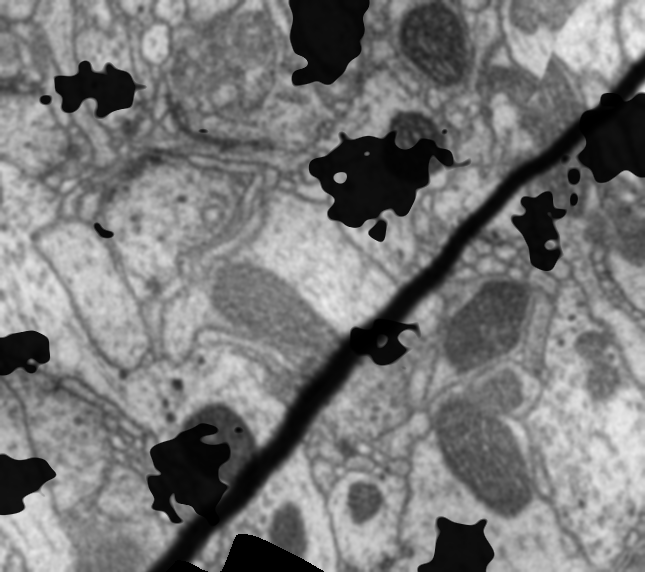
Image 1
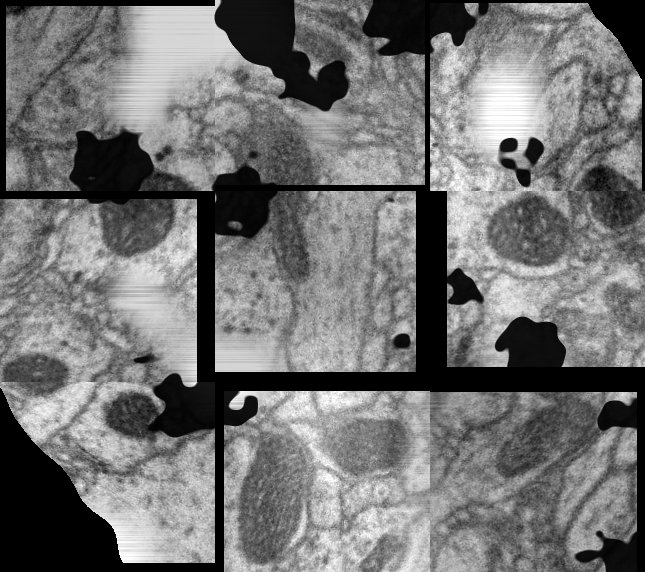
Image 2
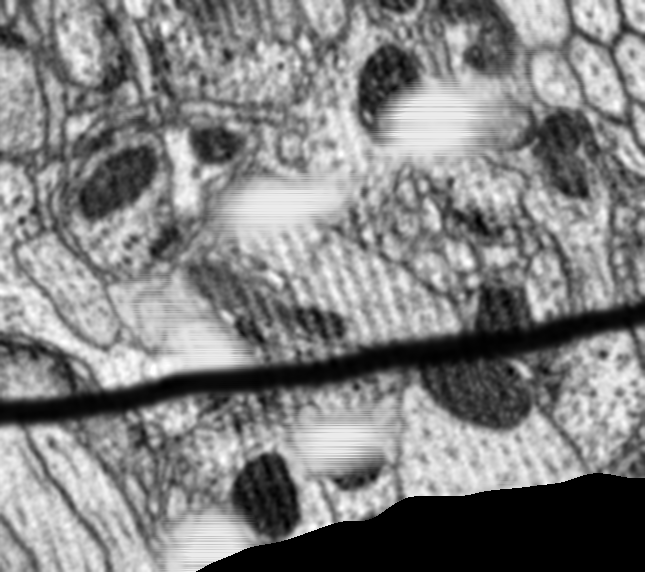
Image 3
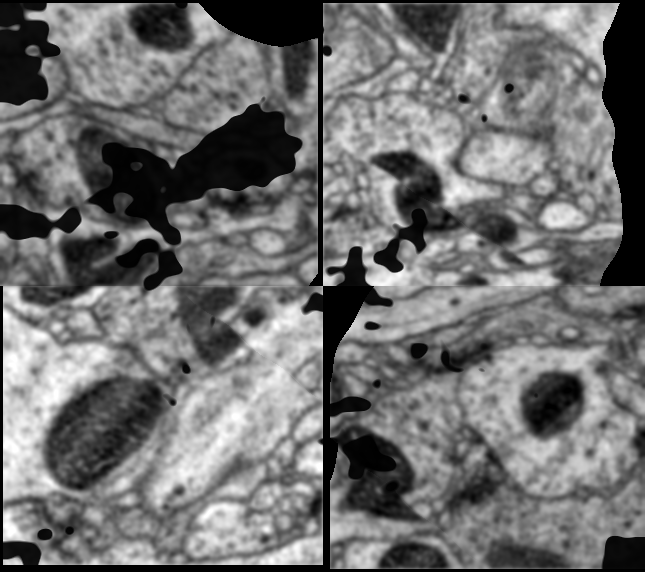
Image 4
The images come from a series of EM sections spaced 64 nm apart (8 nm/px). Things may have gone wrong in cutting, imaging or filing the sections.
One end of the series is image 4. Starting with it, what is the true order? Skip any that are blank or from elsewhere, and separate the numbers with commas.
4, 3, 2, 1

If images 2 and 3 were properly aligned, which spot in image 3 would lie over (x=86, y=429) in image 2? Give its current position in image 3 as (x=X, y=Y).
(x=345, y=503)

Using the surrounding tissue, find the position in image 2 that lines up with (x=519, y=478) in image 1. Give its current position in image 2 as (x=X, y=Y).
(x=270, y=548)

